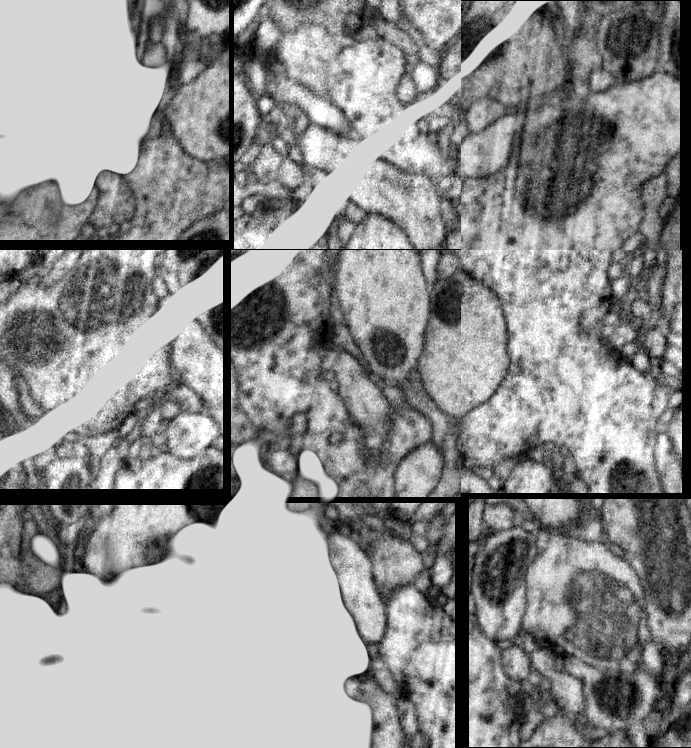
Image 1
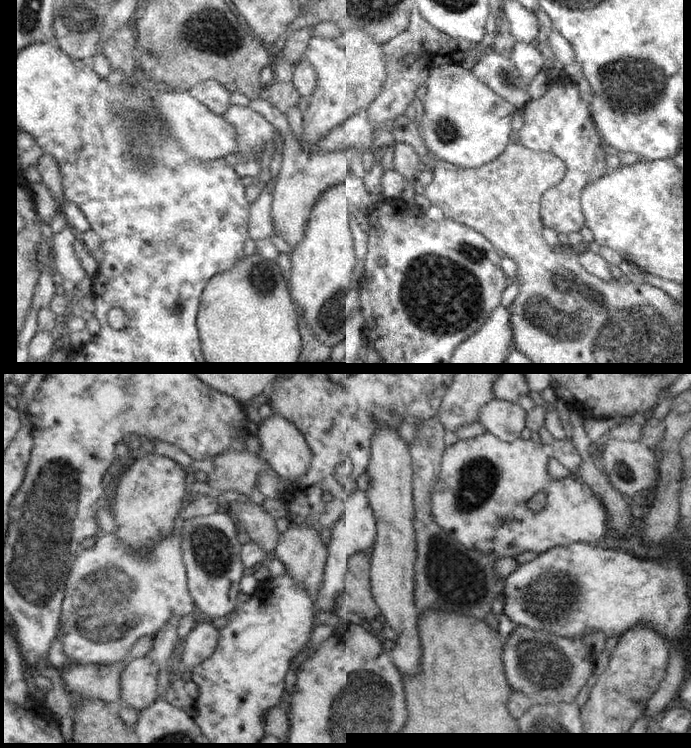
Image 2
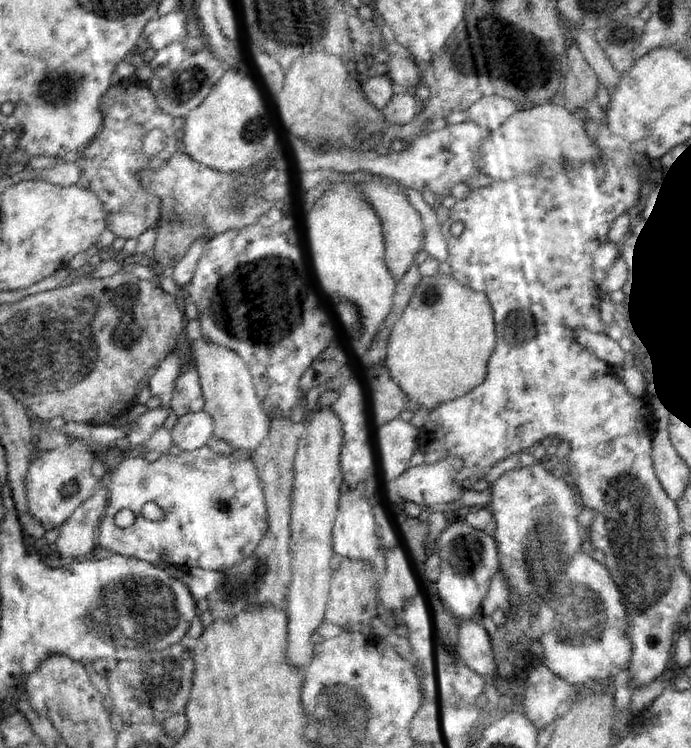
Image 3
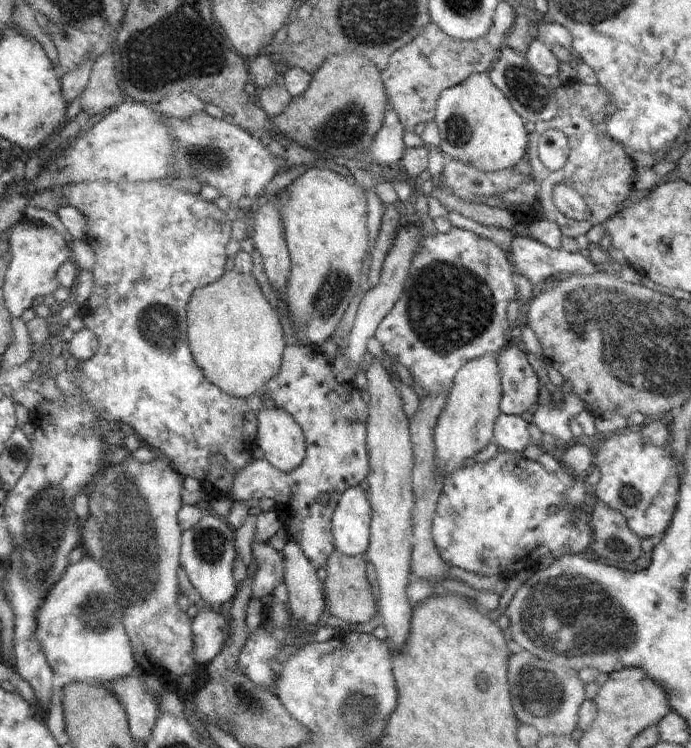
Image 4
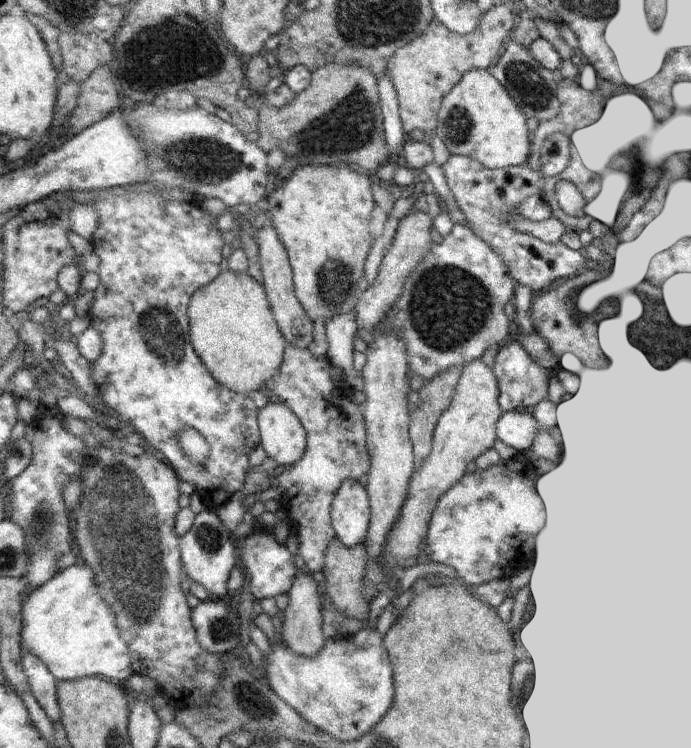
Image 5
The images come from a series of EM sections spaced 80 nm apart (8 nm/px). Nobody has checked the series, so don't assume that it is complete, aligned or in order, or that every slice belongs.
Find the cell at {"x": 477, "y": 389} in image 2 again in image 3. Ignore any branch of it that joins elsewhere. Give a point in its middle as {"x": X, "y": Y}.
{"x": 236, "y": 421}

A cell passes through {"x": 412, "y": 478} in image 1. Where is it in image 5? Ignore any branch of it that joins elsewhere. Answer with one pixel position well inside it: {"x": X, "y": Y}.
{"x": 284, "y": 438}

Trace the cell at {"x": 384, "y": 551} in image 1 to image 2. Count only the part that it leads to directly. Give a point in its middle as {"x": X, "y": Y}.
{"x": 304, "y": 553}

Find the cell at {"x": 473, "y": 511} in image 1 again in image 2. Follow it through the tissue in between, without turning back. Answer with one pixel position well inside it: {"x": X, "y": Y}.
{"x": 258, "y": 525}

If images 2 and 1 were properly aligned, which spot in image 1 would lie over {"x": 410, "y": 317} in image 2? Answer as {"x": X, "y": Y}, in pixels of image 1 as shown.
{"x": 282, "y": 338}

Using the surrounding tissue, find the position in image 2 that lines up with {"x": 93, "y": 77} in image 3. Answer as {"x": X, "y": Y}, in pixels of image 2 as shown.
{"x": 601, "y": 69}

